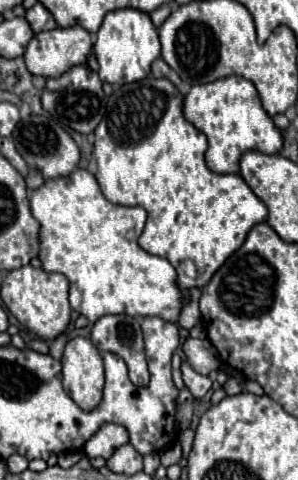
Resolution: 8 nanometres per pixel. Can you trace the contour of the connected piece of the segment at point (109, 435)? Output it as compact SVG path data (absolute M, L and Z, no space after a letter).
M106 423L86 441L84 453L88 457L104 457L104 459L108 459L114 453L114 449L126 445L128 441L130 441L130 437L128 437L126 427Z

